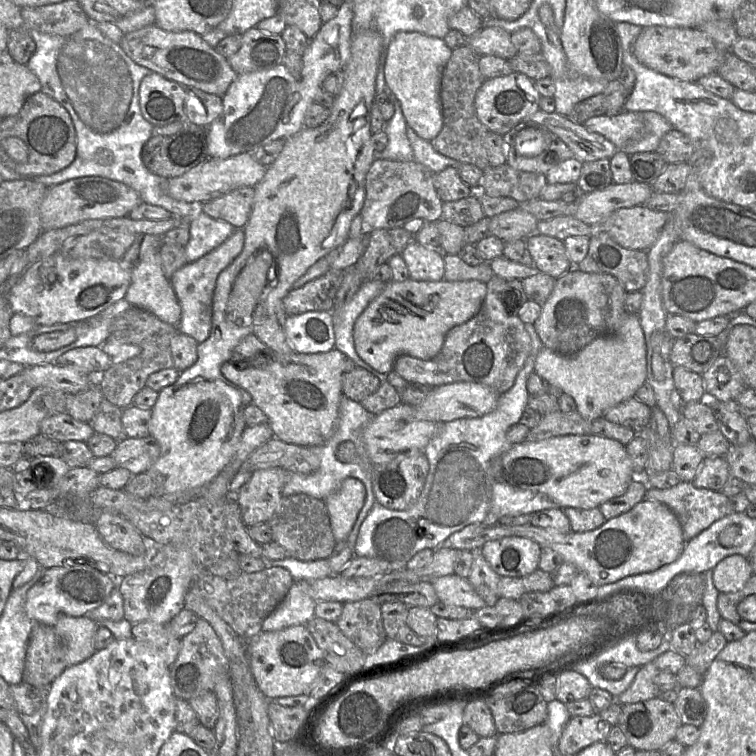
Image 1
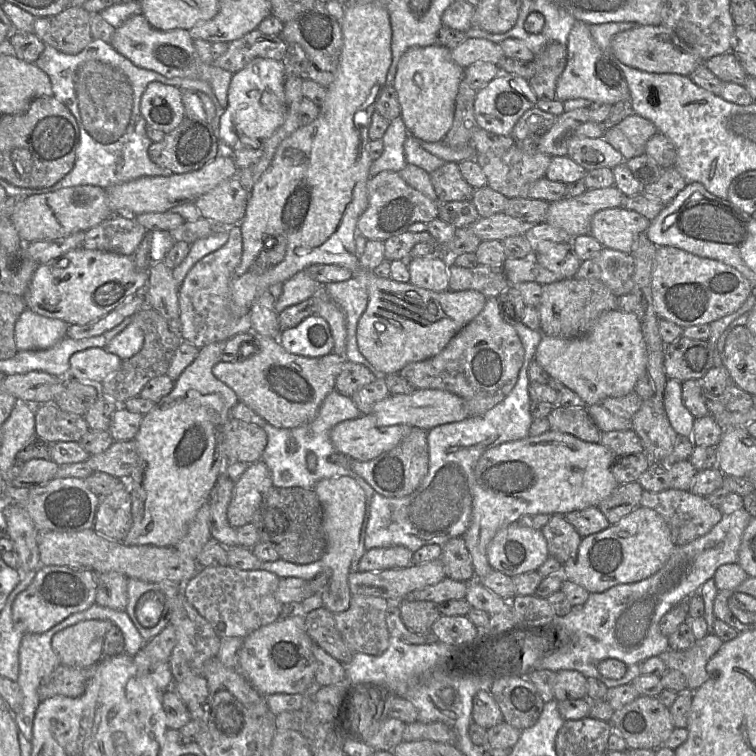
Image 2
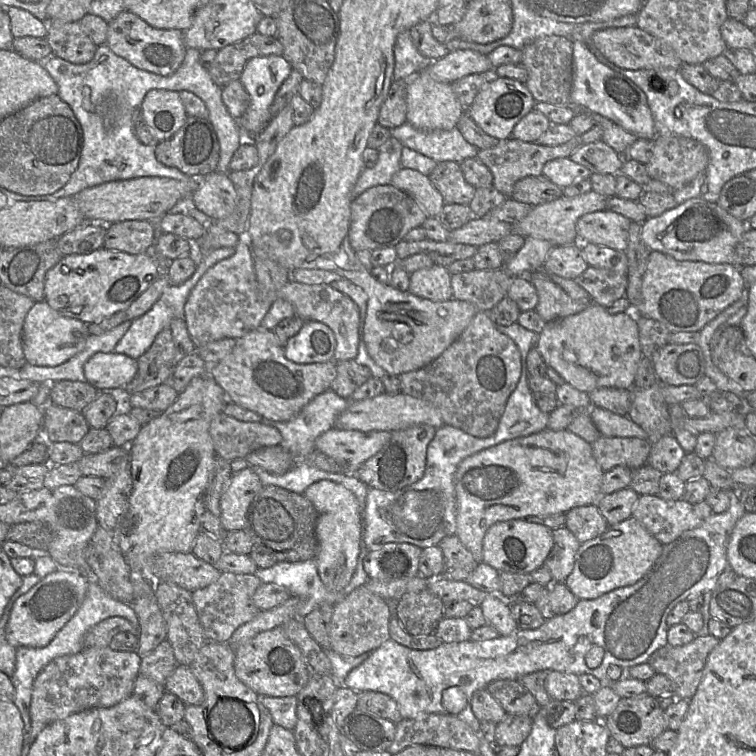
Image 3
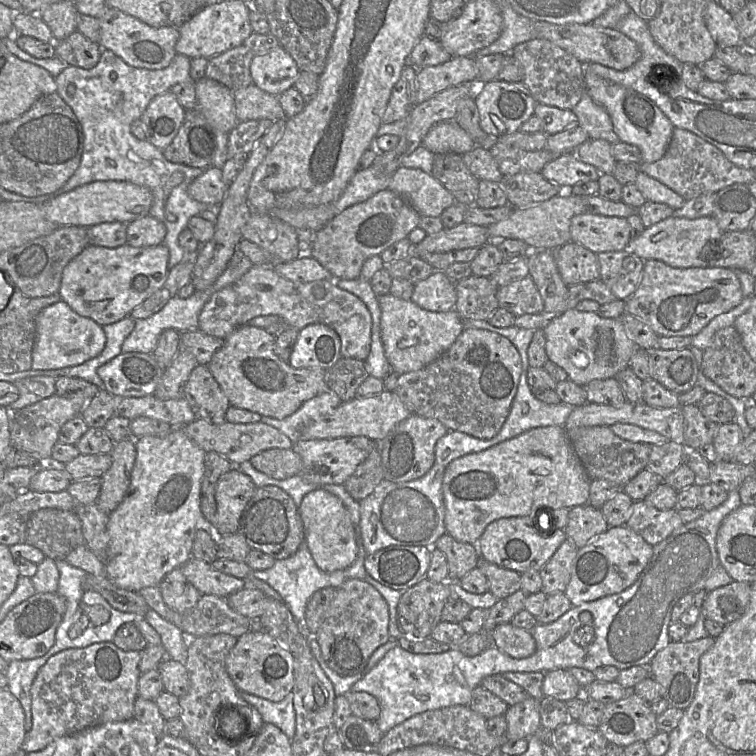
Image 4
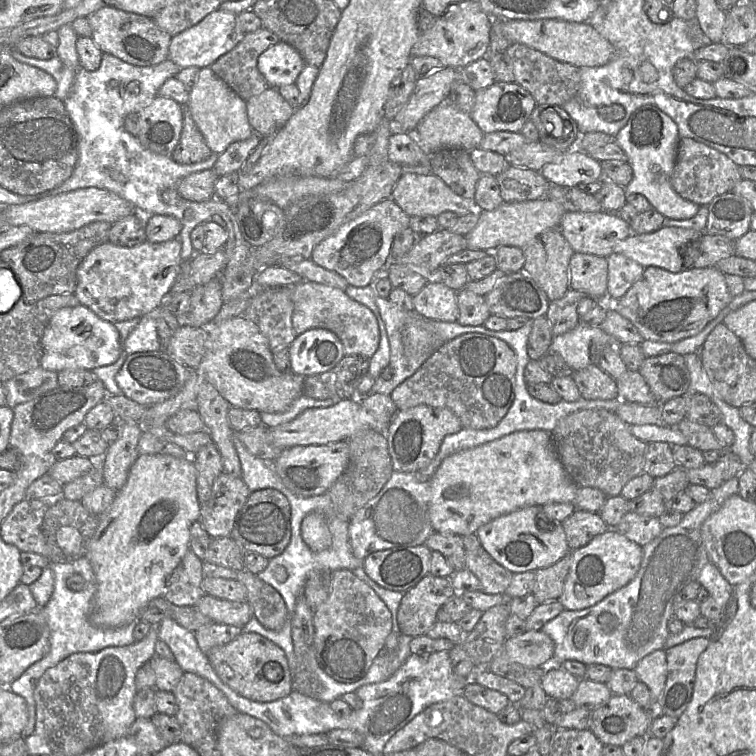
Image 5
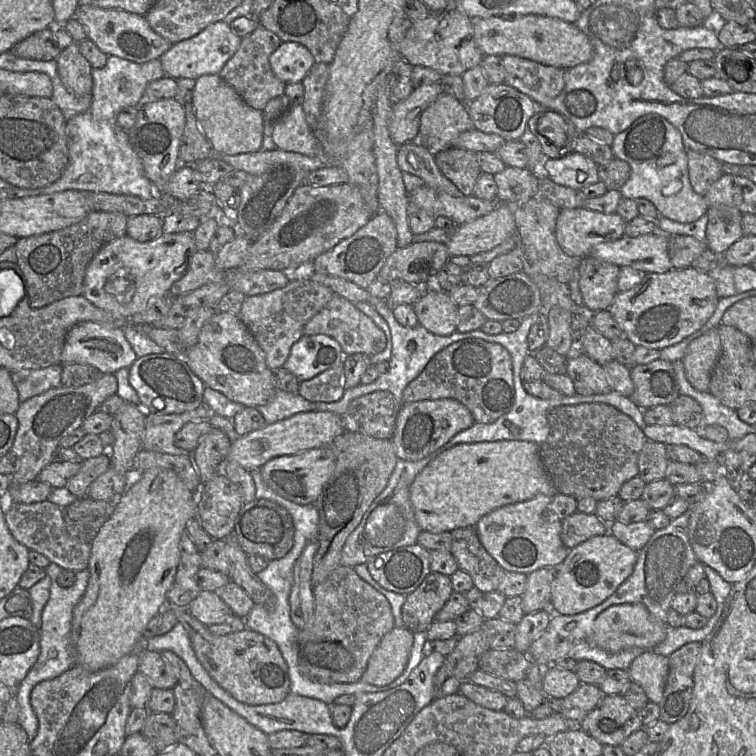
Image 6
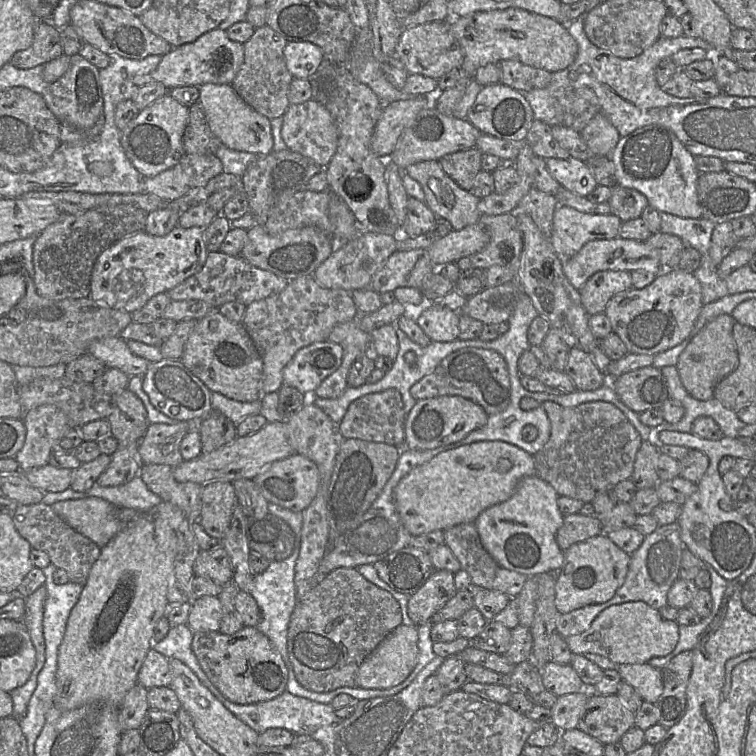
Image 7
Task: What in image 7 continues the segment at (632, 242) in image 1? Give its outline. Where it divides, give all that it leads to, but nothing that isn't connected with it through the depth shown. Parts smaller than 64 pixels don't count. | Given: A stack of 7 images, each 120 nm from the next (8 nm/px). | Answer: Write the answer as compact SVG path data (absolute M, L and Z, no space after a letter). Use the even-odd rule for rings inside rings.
M559 204L552 220L550 241L555 252L566 259L591 240L618 237L622 223L612 213L588 214Z

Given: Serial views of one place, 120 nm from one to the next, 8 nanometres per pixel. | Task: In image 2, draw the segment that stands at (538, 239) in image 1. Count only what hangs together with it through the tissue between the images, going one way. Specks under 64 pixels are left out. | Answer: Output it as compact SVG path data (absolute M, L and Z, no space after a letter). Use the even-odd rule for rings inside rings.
M569 242L544 246L533 253L533 258L560 278L575 277L582 262Z

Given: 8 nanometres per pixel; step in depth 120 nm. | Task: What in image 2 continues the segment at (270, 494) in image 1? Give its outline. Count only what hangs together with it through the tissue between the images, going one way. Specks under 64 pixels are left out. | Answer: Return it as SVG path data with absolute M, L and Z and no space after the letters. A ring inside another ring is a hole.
M262 461L251 463L234 483L231 502L227 509L227 519L234 527L251 523L266 494L273 488L271 473Z

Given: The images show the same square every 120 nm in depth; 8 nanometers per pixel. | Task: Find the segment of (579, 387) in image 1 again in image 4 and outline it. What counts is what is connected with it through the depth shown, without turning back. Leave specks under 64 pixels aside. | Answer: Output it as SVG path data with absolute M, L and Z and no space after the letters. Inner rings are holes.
M568 309L549 316L543 329L548 360L564 369L568 379L580 386L592 380L614 378L628 367L631 355L637 348L620 319L603 318L595 312Z

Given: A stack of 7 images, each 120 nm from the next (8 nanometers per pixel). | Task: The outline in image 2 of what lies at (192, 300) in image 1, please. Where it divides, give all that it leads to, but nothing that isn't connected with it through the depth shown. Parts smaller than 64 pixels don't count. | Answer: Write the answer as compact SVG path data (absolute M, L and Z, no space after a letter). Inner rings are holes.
M240 225L228 228L228 240L219 249L205 255L189 270L178 288L180 338L198 349L251 331L250 309L239 307L232 301L229 281L242 256Z

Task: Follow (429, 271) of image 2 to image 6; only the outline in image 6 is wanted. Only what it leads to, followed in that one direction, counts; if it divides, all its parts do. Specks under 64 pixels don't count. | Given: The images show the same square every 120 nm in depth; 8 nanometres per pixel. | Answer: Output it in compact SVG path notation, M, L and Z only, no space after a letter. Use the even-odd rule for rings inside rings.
M434 284L424 290L413 308L419 324L429 332L448 336L457 331L458 306L450 299L448 292Z

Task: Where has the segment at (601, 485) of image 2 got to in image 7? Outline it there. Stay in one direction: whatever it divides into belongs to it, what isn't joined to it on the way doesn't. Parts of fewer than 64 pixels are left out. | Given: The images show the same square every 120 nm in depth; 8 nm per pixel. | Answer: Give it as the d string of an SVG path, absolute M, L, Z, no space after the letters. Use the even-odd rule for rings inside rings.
M478 441L439 453L430 461L413 468L394 489L394 503L403 526L413 536L446 529L462 523L474 523L485 509L508 500L519 482L535 474L533 455L510 443Z

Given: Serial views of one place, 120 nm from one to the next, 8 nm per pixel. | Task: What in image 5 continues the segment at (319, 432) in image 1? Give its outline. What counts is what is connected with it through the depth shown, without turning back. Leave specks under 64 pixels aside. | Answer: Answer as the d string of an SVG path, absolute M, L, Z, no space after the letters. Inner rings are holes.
M242 316L225 319L209 326L205 353L195 370L211 383L234 408L280 413L303 394L305 376L283 373L274 363L267 338L256 324Z

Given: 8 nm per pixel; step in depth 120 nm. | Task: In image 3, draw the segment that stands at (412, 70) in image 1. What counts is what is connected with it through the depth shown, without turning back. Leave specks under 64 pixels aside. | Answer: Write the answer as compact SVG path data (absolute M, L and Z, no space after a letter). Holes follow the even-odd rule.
M425 70L408 81L407 122L421 130L451 130L466 108L458 100L452 83L433 79Z

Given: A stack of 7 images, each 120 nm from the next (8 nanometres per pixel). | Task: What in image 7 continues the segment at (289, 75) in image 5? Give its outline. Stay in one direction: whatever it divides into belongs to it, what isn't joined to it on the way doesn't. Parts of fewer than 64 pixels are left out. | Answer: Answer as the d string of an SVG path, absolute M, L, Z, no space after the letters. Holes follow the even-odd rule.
M289 41L284 58L293 78L300 79L311 79L324 59L321 48L308 41Z

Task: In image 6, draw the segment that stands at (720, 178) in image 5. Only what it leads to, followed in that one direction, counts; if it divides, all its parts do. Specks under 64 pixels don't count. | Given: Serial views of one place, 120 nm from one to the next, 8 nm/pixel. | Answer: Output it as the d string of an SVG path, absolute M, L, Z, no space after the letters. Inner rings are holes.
M687 150L688 174L693 190L704 196L723 175L722 164L712 156Z

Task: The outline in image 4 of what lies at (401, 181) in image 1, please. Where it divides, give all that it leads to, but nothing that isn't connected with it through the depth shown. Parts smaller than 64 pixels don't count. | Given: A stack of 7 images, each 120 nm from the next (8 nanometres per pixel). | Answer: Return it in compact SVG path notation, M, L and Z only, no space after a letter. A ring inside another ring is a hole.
M382 190L366 201L342 211L313 236L309 255L329 271L334 280L361 277L363 263L392 244L407 238L419 225L421 215L404 198Z

